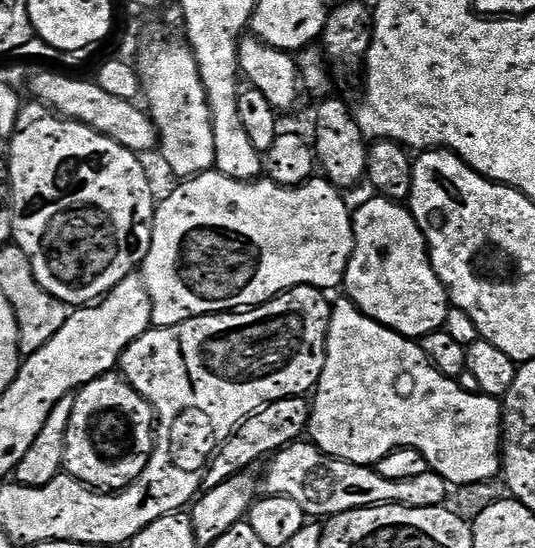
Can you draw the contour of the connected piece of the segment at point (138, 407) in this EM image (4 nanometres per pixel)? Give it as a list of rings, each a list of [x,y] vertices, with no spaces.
[[[109,372],[100,378],[90,380],[90,384],[75,391],[71,402],[72,415],[69,416],[68,422],[66,418],[66,425],[62,430],[64,470],[80,482],[93,488],[116,488],[121,484],[132,482],[144,471],[148,463],[148,455],[154,449],[152,429],[155,428],[156,422],[158,423],[158,418],[154,413],[153,403],[140,395],[128,383],[127,378],[116,372]]]

